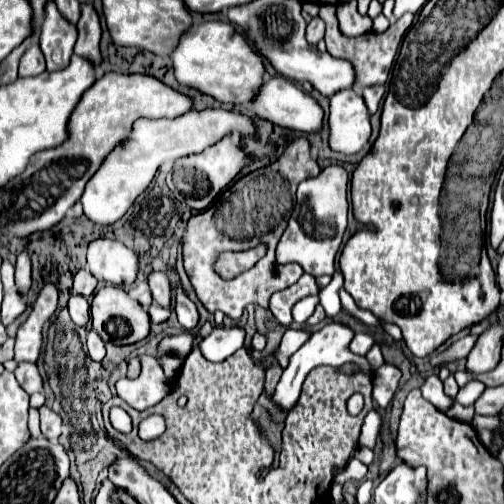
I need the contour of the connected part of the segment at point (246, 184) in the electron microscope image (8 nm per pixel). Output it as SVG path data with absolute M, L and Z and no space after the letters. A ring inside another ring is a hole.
M297 138L289 144L289 148L281 154L273 164L251 172L229 186L223 192L219 202L213 202L205 212L189 218L187 236L183 240L183 260L187 276L209 312L221 310L225 316L237 320L247 304L259 304L269 308L269 298L277 290L285 290L299 280L303 274L297 264L277 264L275 262L275 246L287 228L287 220L293 210L293 198L299 182L313 178L321 172L317 160L311 156L307 138ZM257 244L267 246L267 254L251 268L251 272L243 272L237 278L223 280L215 272L215 260L225 250L247 250Z

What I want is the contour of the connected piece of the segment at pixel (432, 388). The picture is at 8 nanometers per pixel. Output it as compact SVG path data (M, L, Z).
M435 374L425 378L425 382L421 386L421 394L425 400L429 400L439 410L447 410L449 406L453 406L453 400L447 398L447 394L443 392L443 382Z

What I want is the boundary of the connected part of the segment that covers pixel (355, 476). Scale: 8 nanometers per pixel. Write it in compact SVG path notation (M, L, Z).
M353 458L347 462L347 466L343 470L339 470L339 474L335 474L333 484L345 486L347 482L361 482L365 476L367 476L367 466Z

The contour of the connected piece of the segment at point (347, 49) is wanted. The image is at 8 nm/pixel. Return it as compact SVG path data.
M325 4L319 8L319 16L325 20L327 24L327 32L325 32L325 42L327 42L327 52L335 58L343 58L343 60L349 60L355 68L355 84L353 88L359 92L363 90L365 86L373 86L373 84L385 84L389 72L391 72L391 66L393 66L393 60L397 56L397 50L407 33L407 30L412 26L415 15L412 13L405 13L399 20L395 20L385 32L377 34L377 32L369 32L369 34L363 34L363 36L355 36L355 38L347 38L341 34L339 30L339 22L337 22L337 16L335 16L335 6L331 4Z

